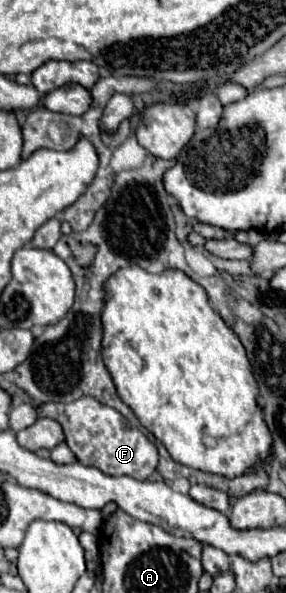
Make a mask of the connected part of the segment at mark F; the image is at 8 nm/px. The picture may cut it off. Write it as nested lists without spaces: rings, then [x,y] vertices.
[[[82,397],[74,403],[44,403],[38,407],[38,417],[50,417],[58,421],[66,435],[66,445],[72,449],[82,465],[100,469],[104,475],[130,475],[134,479],[148,479],[158,465],[158,449],[148,441],[148,437],[130,427],[126,419],[112,407],[98,403],[96,399]]]

